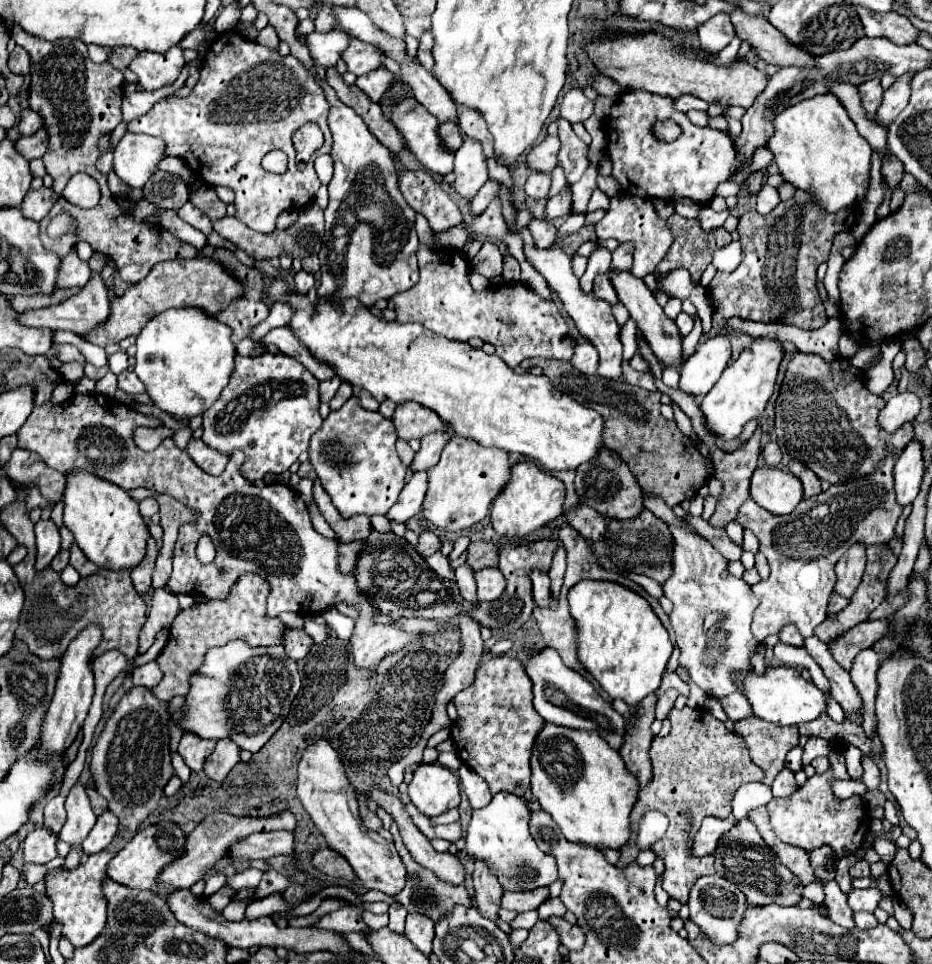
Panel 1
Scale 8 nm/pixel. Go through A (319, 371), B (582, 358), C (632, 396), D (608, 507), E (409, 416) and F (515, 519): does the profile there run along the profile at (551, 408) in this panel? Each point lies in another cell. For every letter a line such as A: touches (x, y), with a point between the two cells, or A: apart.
A: touches (310, 351)
B: apart
C: touches (579, 403)
D: touches (591, 460)
E: touches (427, 409)
F: touches (537, 464)

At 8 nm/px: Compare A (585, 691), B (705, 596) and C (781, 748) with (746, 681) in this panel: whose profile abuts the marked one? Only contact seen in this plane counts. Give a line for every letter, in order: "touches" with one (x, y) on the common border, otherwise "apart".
A: apart
B: touches (737, 684)
C: touches (773, 722)

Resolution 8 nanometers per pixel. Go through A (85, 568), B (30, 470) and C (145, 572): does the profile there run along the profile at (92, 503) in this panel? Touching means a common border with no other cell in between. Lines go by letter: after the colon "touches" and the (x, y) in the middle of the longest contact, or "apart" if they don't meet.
A: touches (86, 555)
B: touches (65, 487)
C: touches (143, 556)

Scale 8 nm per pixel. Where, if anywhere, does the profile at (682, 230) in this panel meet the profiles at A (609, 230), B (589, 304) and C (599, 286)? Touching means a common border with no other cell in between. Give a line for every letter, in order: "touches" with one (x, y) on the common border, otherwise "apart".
A: touches (672, 241)
B: apart
C: apart

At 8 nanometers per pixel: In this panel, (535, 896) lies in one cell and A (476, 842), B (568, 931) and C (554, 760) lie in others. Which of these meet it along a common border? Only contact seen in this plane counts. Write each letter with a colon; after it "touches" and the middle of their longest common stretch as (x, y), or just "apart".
A: touches (526, 890)
B: apart
C: apart

